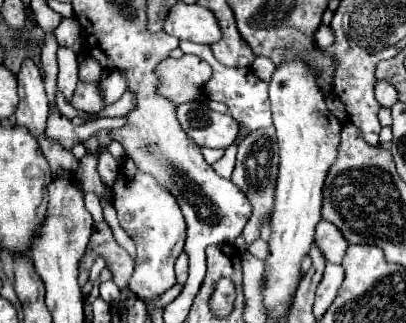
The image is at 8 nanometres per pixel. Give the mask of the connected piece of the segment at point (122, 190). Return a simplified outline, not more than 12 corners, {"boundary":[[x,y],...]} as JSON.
{"boundary":[[122,171],[112,191],[136,239],[130,289],[142,301],[176,283],[186,241],[176,199]]}

